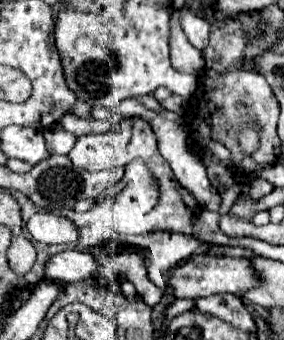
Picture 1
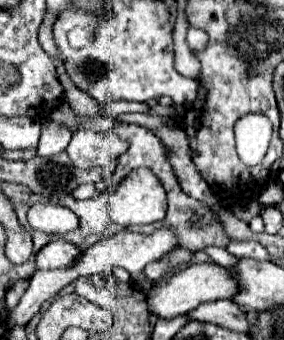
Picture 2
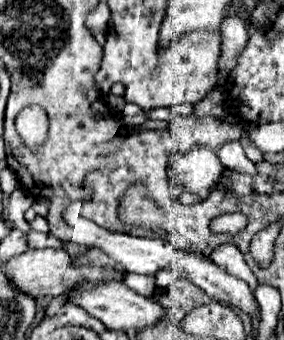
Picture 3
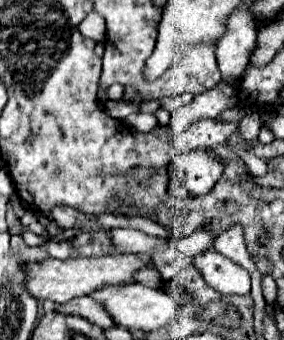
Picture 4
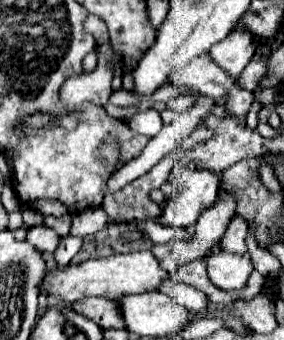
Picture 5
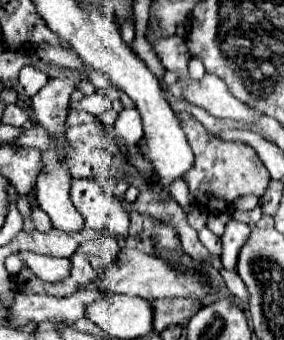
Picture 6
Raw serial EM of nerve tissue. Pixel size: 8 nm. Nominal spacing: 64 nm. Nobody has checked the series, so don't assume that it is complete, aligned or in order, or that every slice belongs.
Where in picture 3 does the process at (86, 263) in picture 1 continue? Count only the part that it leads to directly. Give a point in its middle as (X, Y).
(227, 255)

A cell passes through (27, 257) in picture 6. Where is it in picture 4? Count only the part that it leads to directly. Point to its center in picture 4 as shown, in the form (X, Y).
(221, 273)

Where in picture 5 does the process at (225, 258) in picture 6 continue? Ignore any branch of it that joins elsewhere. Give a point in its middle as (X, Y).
(44, 238)

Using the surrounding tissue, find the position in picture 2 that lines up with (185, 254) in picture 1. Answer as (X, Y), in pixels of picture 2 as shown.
(188, 262)

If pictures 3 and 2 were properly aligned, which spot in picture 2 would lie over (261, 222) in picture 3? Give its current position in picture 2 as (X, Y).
(20, 215)

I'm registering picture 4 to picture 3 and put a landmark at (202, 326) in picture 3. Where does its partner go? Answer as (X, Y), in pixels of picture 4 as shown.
(204, 319)

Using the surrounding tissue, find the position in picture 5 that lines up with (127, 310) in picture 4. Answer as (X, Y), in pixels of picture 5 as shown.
(127, 310)

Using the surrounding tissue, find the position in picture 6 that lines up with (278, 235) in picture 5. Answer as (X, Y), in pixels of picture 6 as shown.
(5, 235)

